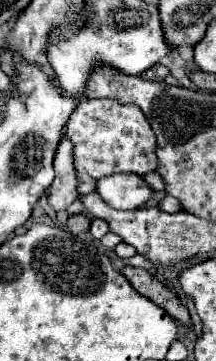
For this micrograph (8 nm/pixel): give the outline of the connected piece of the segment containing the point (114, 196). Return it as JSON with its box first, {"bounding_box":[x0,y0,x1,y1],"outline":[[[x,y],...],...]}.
{"bounding_box":[97,173,153,209],"outline":[[[119,173],[99,179],[97,193],[115,209],[139,209],[151,197],[153,189],[141,175]]]}

